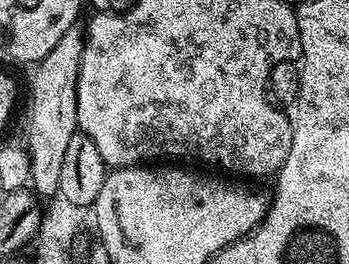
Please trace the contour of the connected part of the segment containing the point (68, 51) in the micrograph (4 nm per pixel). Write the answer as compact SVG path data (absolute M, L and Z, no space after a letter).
M72 26L61 34L61 42L34 65L31 89L27 92L27 157L31 159L30 187L36 197L55 196L61 182L61 165L65 159L69 141L79 131L77 122L77 74L81 68L81 54L85 32Z

